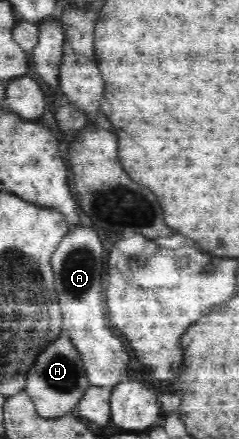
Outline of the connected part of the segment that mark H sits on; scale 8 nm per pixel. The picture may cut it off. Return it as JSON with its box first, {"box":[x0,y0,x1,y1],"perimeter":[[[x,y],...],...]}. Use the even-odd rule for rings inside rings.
{"box":[24,336,91,419],"perimeter":[[[62,336],[52,341],[37,355],[33,369],[24,381],[24,390],[35,405],[35,413],[39,417],[52,419],[73,414],[84,392],[91,386],[88,381],[82,356],[70,343],[70,338]]]}

